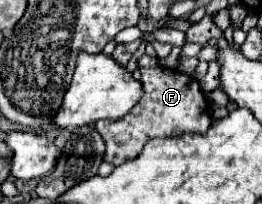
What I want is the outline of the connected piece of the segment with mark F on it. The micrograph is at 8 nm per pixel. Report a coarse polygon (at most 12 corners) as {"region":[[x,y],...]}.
{"region":[[141,68],[143,98],[99,120],[105,162],[133,160],[151,138],[211,126],[199,82]]}

